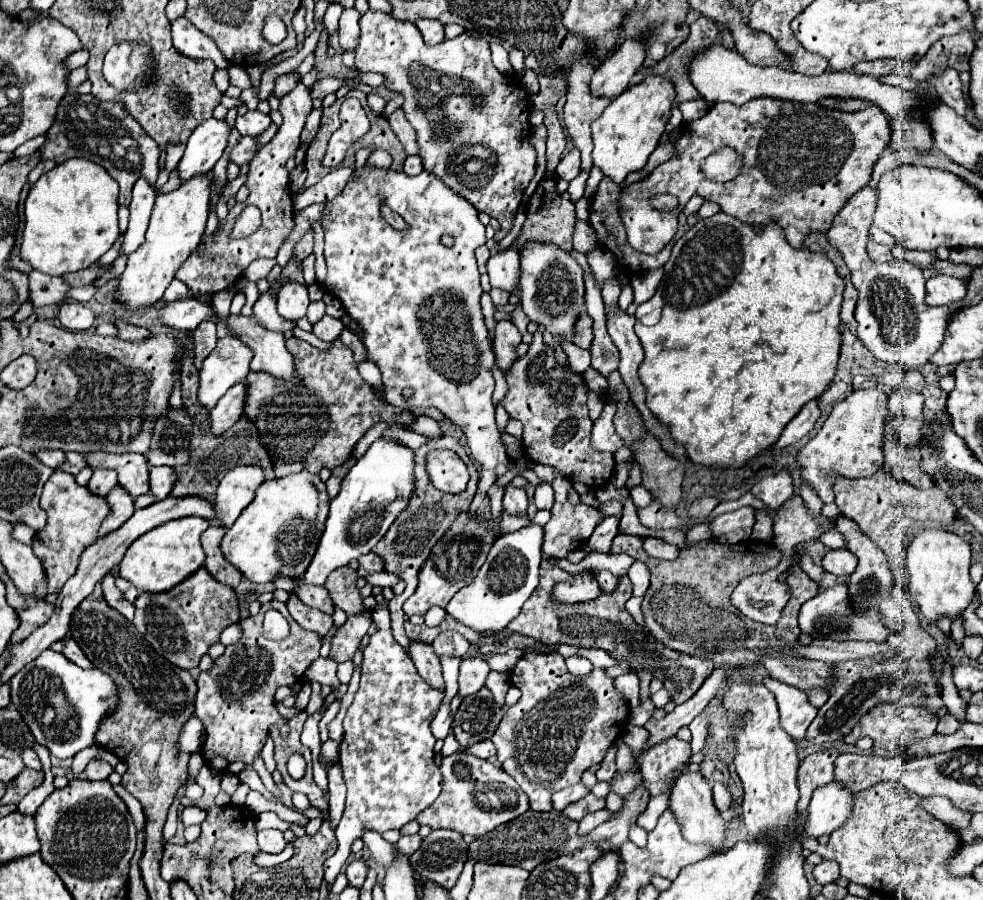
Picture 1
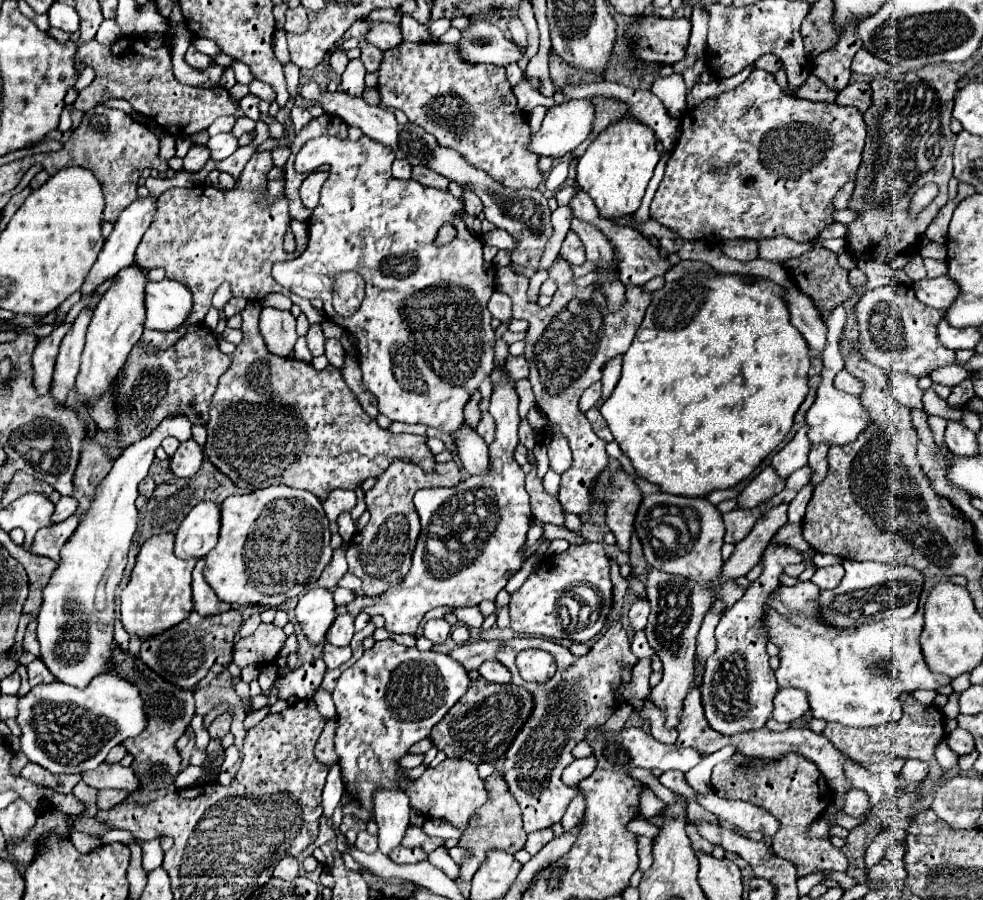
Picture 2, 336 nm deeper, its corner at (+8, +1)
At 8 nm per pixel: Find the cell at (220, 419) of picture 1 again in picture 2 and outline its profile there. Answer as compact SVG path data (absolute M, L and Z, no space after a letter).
M188 440L180 444L176 454L170 458L170 470L178 478L192 478L200 470L202 460L204 460L204 454L200 446L194 440Z

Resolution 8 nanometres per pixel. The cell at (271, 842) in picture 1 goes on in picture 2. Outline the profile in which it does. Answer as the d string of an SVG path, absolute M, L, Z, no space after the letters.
M284 856L280 862L278 862L278 866L276 866L276 870L274 870L274 876L276 878L282 878L282 880L294 880L300 872L300 866L298 866L298 860L296 858L292 858L292 856Z

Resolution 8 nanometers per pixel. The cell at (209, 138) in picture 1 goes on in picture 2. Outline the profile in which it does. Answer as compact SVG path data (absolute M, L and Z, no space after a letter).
M146 196L146 198L136 198L136 202L132 202L120 216L118 220L114 222L114 230L112 234L106 238L100 254L98 254L98 260L94 262L92 270L88 272L88 276L84 278L84 284L80 288L80 294L82 296L88 296L92 294L100 284L104 284L106 280L112 280L120 270L128 268L134 264L134 252L144 236L144 232L148 230L148 224L152 222L152 212L156 212L156 200L152 200L152 196Z

